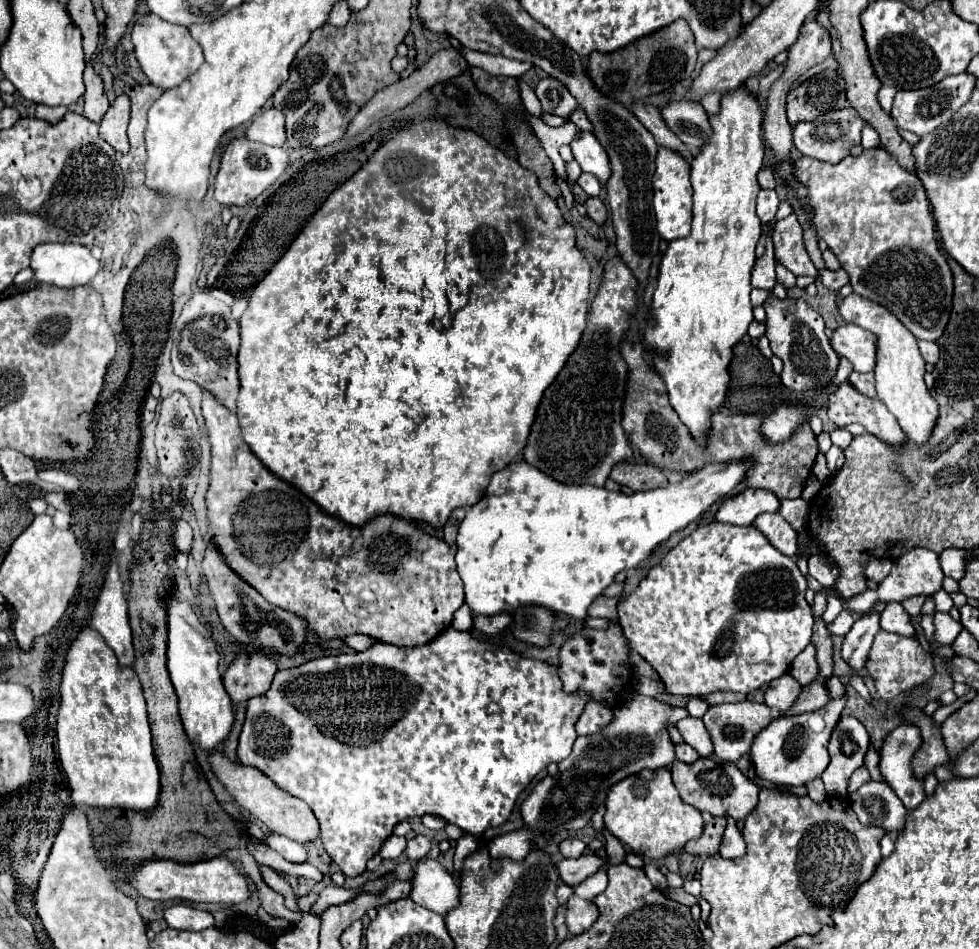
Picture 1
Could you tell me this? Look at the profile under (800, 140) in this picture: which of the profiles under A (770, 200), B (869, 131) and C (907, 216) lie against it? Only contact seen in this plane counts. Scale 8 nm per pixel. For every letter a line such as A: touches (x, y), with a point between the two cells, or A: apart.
A: apart
B: touches (860, 133)
C: touches (824, 161)

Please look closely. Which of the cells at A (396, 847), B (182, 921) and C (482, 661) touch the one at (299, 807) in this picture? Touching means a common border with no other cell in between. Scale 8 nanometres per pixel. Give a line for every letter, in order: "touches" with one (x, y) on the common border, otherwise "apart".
A: apart
B: apart
C: touches (287, 793)

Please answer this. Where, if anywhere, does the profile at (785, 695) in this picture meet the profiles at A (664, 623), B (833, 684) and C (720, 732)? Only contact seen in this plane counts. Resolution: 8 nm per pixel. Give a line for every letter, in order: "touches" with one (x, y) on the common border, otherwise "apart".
A: touches (777, 677)
B: apart
C: touches (769, 706)

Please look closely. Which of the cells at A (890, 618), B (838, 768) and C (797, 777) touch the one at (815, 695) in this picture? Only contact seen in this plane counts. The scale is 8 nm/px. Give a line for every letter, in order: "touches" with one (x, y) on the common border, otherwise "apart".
A: apart
B: apart
C: touches (805, 712)

